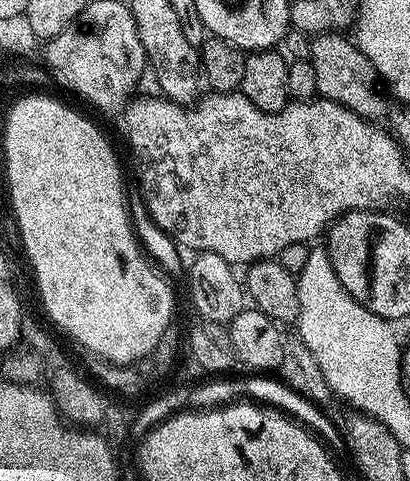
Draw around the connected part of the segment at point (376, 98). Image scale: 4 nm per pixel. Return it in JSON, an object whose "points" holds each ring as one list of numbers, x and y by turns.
{"points":[[339,31,316,34,311,37,312,56,310,63,317,76,317,93,325,100,333,100,346,106,354,114,373,122,383,121,384,111,388,108,389,97,380,93,381,81,374,66,363,56,351,39]]}

